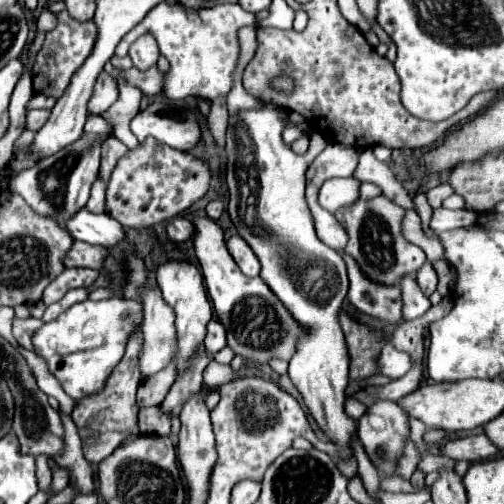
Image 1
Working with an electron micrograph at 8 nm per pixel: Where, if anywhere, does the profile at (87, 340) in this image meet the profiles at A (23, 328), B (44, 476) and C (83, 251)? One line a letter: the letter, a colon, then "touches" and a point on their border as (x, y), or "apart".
A: touches (34, 334)
B: apart
C: apart

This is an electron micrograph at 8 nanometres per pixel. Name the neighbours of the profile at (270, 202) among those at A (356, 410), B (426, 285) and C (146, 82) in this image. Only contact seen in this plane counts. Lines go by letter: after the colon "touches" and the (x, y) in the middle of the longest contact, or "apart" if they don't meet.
A: touches (346, 412)
B: apart
C: apart

